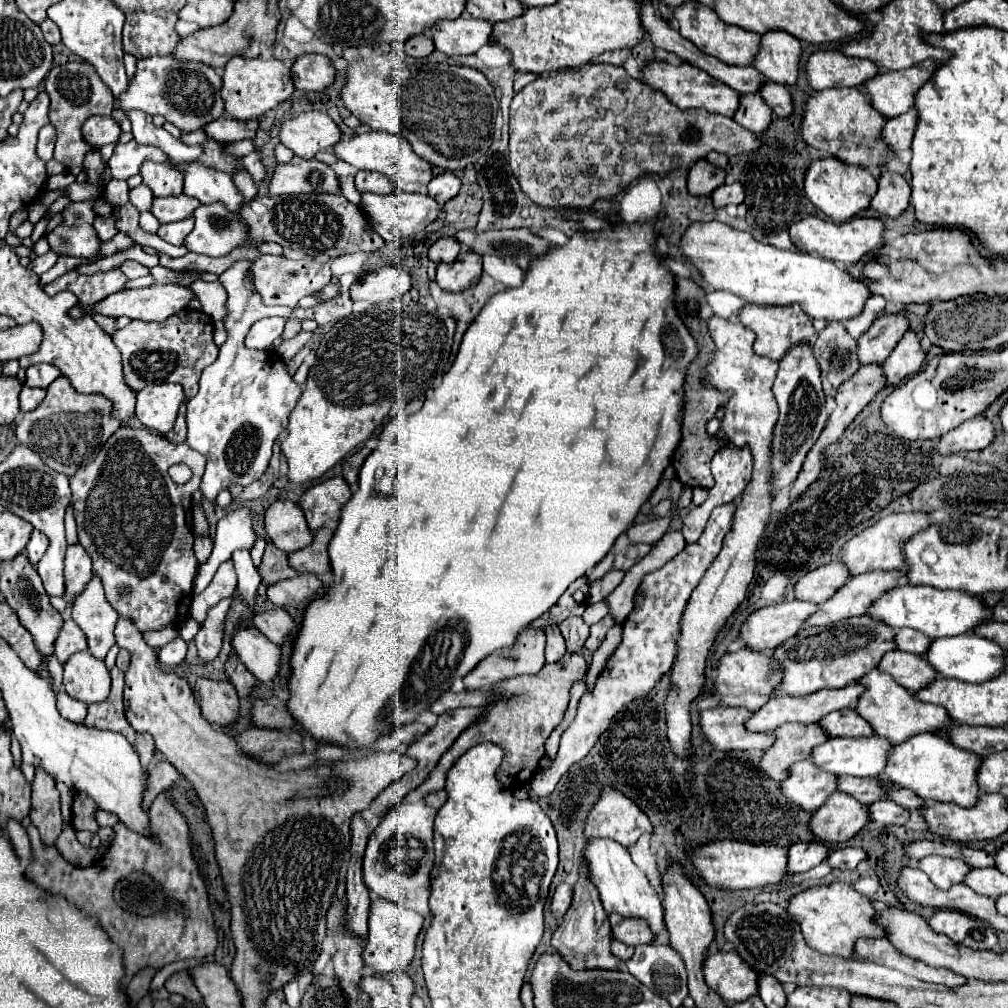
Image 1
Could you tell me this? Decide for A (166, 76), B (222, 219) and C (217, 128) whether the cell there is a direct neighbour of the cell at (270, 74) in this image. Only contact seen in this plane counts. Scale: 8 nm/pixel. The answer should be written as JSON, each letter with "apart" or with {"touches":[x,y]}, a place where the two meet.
{"A":{"touches":[221,95]},"B":"apart","C":{"touches":[240,120]}}

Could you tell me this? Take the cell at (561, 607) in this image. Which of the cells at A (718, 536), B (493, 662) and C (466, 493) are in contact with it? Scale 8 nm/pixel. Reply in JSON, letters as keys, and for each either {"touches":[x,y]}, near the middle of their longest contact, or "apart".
{"A":"apart","B":{"touches":[537,628]},"C":{"touches":[557,599]}}

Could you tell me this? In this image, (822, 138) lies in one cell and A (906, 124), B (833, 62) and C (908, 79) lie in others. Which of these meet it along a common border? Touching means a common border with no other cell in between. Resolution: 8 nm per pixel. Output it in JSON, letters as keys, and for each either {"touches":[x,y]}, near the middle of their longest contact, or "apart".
{"A":{"touches":[883,140]},"B":{"touches":[836,87]},"C":{"touches":[871,103]}}

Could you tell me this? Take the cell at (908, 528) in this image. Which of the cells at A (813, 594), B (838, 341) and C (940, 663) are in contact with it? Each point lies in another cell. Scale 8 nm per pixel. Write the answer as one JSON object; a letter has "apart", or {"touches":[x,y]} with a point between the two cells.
{"A":{"touches":[845,567]},"B":"apart","C":"apart"}

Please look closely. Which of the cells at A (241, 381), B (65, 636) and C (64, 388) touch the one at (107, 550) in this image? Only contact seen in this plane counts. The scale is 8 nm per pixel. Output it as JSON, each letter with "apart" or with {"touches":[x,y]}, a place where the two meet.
{"A":{"touches":[201,454]},"B":"apart","C":{"touches":[96,454]}}

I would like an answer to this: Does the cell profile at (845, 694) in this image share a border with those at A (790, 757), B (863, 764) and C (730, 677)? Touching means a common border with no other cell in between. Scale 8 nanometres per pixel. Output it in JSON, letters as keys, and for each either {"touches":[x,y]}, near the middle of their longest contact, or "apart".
{"A":{"touches":[794,723]},"B":"apart","C":{"touches":[764,704]}}

